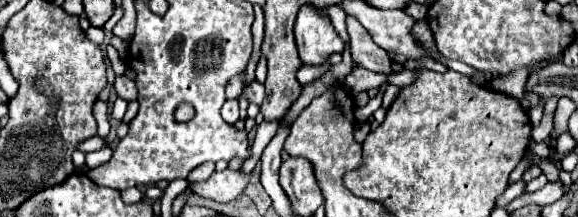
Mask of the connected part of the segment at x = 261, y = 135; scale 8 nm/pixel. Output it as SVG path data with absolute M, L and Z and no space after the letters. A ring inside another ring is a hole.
M263 121L261 124L256 127L256 134L254 142L252 145L252 154L251 157L245 160L243 164L243 172L251 172L255 168L257 162L259 162L263 150L271 139L275 136L277 129L279 127L279 121L267 122Z

